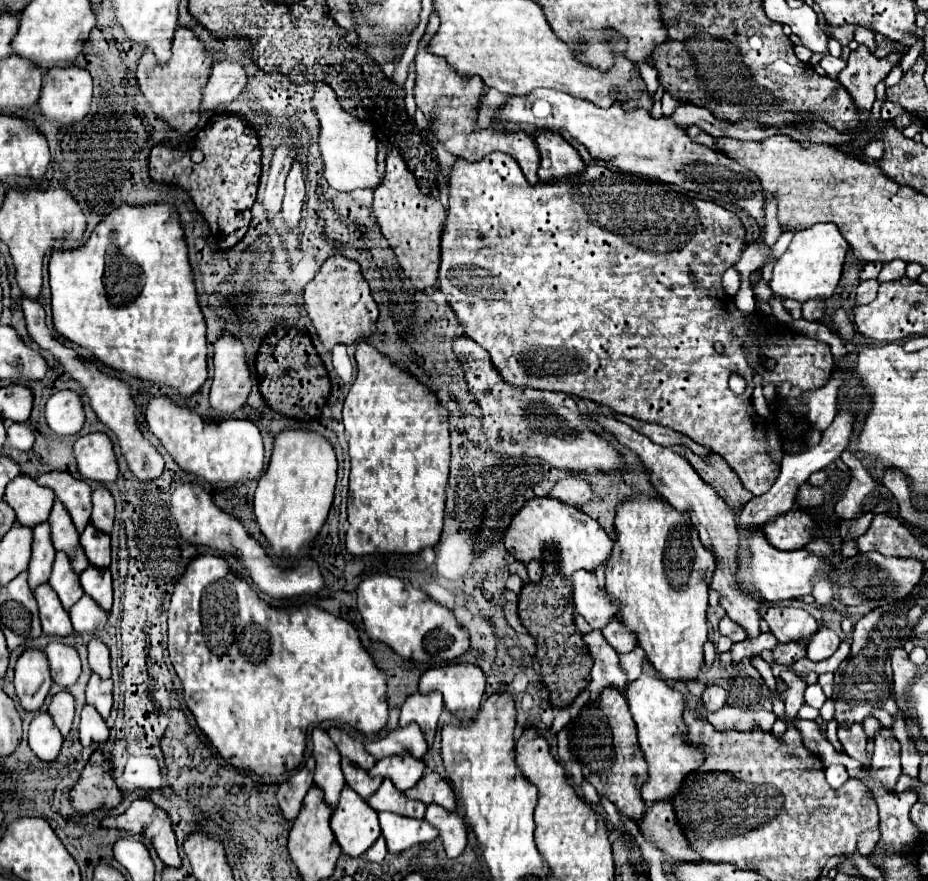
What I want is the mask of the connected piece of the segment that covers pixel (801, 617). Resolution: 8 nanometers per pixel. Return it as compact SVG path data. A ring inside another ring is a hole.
M762 605L764 609L764 619L770 625L770 631L776 635L780 643L788 641L798 641L800 637L808 639L818 631L816 619L796 607L772 607L772 605Z

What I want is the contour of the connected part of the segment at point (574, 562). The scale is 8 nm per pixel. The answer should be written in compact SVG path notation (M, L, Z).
M532 497L510 521L504 535L504 545L522 563L528 563L532 559L542 561L544 549L550 547L558 553L560 573L564 577L570 577L578 569L594 571L598 565L606 563L614 541L582 509L564 505L562 501L556 501L552 497Z

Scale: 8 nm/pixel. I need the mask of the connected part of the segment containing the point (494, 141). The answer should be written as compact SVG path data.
M422 47L416 55L416 87L414 87L414 97L416 97L416 105L418 109L426 115L426 119L432 123L434 135L438 137L438 141L454 155L454 157L462 157L466 161L478 161L484 155L492 153L492 151L502 151L510 157L514 157L520 165L520 169L524 171L528 183L538 183L538 165L540 165L540 157L538 157L538 149L532 141L532 137L528 137L526 133L518 131L518 133L500 133L500 131L484 131L484 129L476 129L476 117L478 117L478 103L482 97L482 87L484 83L480 81L480 77L472 75L472 77L464 77L460 73L456 73L446 61L444 57L432 55L428 53L426 47Z

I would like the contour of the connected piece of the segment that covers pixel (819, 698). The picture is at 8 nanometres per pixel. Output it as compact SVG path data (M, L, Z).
M815 684L810 689L808 686L804 693L804 703L817 709L820 709L826 700L827 697L819 684Z

